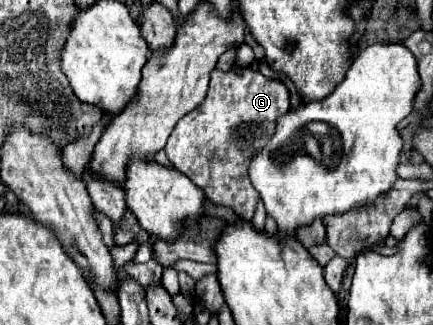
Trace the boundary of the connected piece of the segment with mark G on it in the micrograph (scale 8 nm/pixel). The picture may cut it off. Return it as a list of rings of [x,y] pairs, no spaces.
[[[245,67],[241,71],[215,69],[211,73],[207,97],[197,109],[193,109],[189,115],[185,115],[179,121],[179,125],[173,129],[165,145],[165,153],[175,169],[185,173],[197,187],[205,191],[209,201],[231,207],[239,217],[253,217],[255,207],[261,197],[249,181],[249,165],[253,161],[253,155],[259,153],[267,145],[267,141],[273,137],[277,119],[283,117],[287,111],[289,111],[289,91],[281,81],[261,75],[255,67]]]

